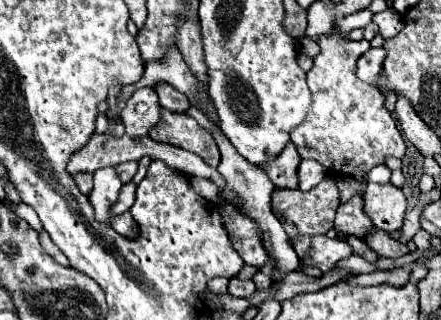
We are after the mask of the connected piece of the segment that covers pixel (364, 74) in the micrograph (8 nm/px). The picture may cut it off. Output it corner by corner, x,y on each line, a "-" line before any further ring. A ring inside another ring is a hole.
370,48
366,54
362,54
358,58
358,68
356,68
356,76
368,84
378,84
378,76
382,72
382,62
386,58
386,50
384,48

